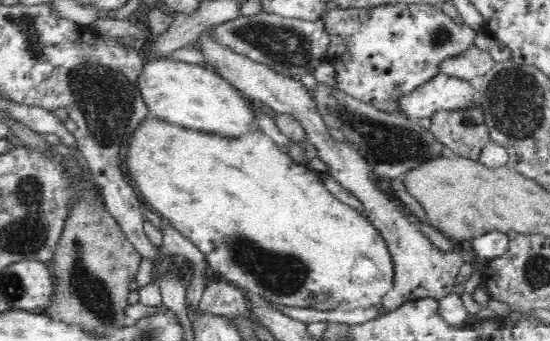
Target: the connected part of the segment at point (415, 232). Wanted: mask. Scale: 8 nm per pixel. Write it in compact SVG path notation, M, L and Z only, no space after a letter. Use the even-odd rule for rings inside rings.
M213 25L206 27L198 37L198 49L203 53L206 64L214 68L216 73L230 82L250 101L258 103L269 112L293 115L305 129L308 145L315 147L318 150L318 157L326 163L326 173L362 202L366 217L384 238L394 264L393 288L386 293L382 301L386 311L392 311L410 300L426 298L441 300L455 292L456 276L465 263L458 249L442 252L435 248L434 244L418 230L418 225L410 223L404 211L379 190L371 165L362 156L363 150L355 150L350 142L332 136L314 104L312 94L300 80L278 73L265 64L254 62L248 56L232 52L230 48L217 42L216 36L213 35L214 29L216 28Z

